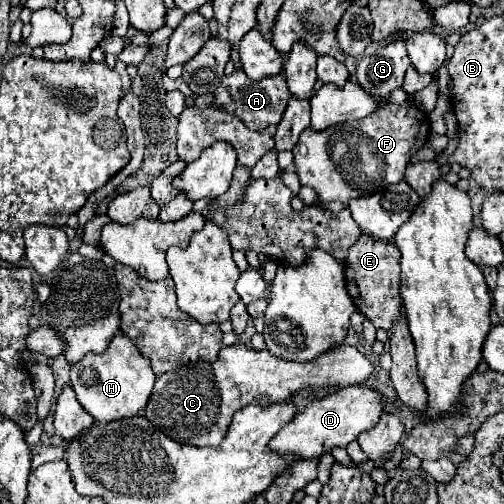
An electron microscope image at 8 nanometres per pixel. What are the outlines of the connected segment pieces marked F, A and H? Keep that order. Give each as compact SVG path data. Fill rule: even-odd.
M411 101L403 103L403 105L397 105L397 103L383 105L361 121L345 121L345 123L329 127L325 131L305 129L299 137L297 147L293 149L299 181L301 181L301 185L313 187L321 201L347 203L349 199L355 199L355 197L373 195L373 193L385 189L387 185L403 181L403 173L405 173L409 159L425 145L425 141L429 139L429 133L431 133L429 117Z
M235 71L233 75L223 77L221 85L215 91L215 103L223 111L241 117L241 121L249 129L265 129L269 125L277 125L281 121L283 113L285 113L285 107L287 107L289 97L291 97L291 93L287 91L285 77L283 75L265 77L261 81L251 81L243 71Z
M117 333L103 353L89 353L71 367L71 387L77 393L77 401L99 423L137 415L147 405L153 383L155 375L149 357L145 357L123 333Z

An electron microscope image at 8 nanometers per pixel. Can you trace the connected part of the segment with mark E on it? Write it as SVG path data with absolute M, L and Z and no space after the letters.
M361 235L359 241L349 249L345 259L347 289L355 307L375 325L375 329L389 331L401 317L401 295L399 295L399 249L393 241L381 241L369 235Z

